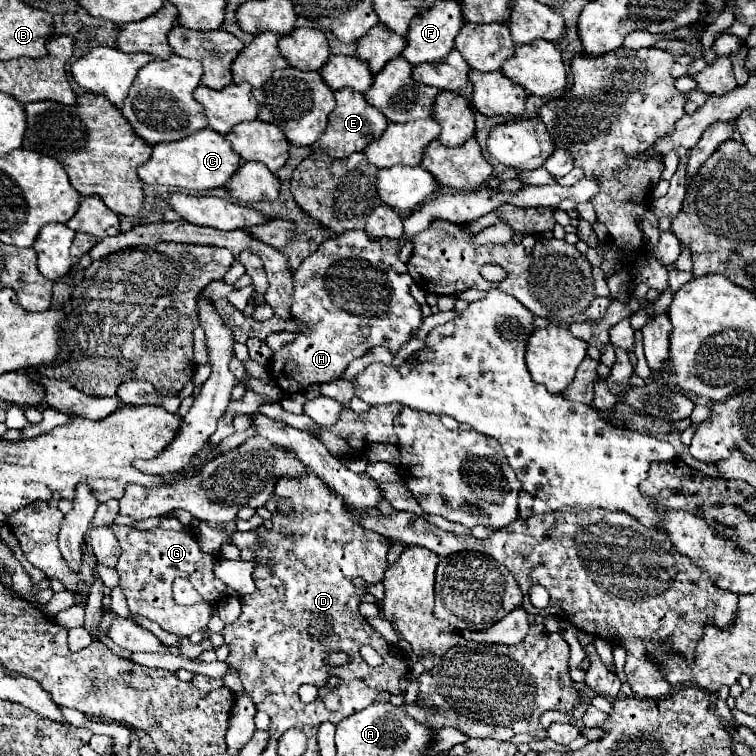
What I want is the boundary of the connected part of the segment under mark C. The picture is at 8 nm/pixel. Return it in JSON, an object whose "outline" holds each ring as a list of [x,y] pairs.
{"outline":[[[206,128],[206,130],[198,130],[196,134],[190,134],[184,140],[158,142],[156,146],[152,146],[150,160],[138,166],[138,178],[144,184],[152,184],[152,186],[160,184],[160,186],[176,186],[188,192],[202,192],[202,190],[224,186],[230,180],[230,176],[236,172],[240,162],[242,160],[232,150],[230,142],[222,134]]]}

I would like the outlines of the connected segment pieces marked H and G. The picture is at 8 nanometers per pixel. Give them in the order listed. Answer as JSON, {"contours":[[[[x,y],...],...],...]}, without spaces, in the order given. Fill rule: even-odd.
{"contours":[[[[352,230],[352,232],[344,232],[344,234],[336,236],[336,238],[328,238],[326,242],[320,244],[320,248],[318,248],[314,254],[310,254],[310,256],[300,264],[300,268],[294,272],[292,318],[298,320],[298,322],[302,322],[302,324],[306,324],[306,330],[304,330],[304,332],[298,332],[298,334],[302,334],[302,338],[298,338],[298,334],[296,334],[296,338],[294,338],[292,342],[284,344],[284,346],[272,356],[272,362],[270,362],[270,366],[268,366],[270,378],[282,388],[282,392],[286,392],[286,394],[296,394],[296,392],[306,390],[310,384],[324,384],[324,382],[338,380],[338,378],[344,376],[348,364],[350,364],[354,358],[364,356],[364,354],[366,354],[370,348],[374,348],[374,346],[384,346],[384,348],[388,348],[388,352],[390,352],[392,356],[398,356],[400,348],[402,348],[408,340],[412,340],[412,336],[420,330],[424,316],[422,316],[420,304],[418,304],[418,302],[412,298],[412,294],[410,294],[410,286],[412,286],[414,280],[412,280],[412,276],[408,274],[406,264],[400,262],[400,258],[398,258],[400,246],[404,246],[402,238],[398,238],[398,240],[370,240],[364,230]]],[[[110,526],[110,528],[116,534],[122,550],[116,570],[130,612],[146,616],[148,620],[156,622],[162,630],[172,632],[176,636],[190,636],[192,632],[206,628],[212,616],[212,606],[228,596],[228,586],[224,586],[224,582],[220,582],[212,572],[212,566],[218,560],[222,560],[222,556],[218,556],[220,552],[216,550],[204,556],[202,546],[192,528],[182,530],[152,528],[146,532],[134,530],[130,526]],[[176,578],[186,578],[192,584],[196,584],[202,602],[194,606],[176,604],[172,598],[172,584]]]]}

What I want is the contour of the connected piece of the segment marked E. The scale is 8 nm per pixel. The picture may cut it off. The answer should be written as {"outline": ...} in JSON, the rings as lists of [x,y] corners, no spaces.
{"outline":[[[348,88],[336,90],[334,98],[336,98],[336,106],[328,116],[328,126],[322,132],[322,136],[318,138],[316,146],[332,158],[346,158],[352,152],[362,152],[368,142],[374,142],[376,138],[380,138],[380,134],[386,130],[388,122],[386,122],[384,114],[380,110],[372,108],[364,100],[364,94],[360,94],[360,92],[354,92]]]}

